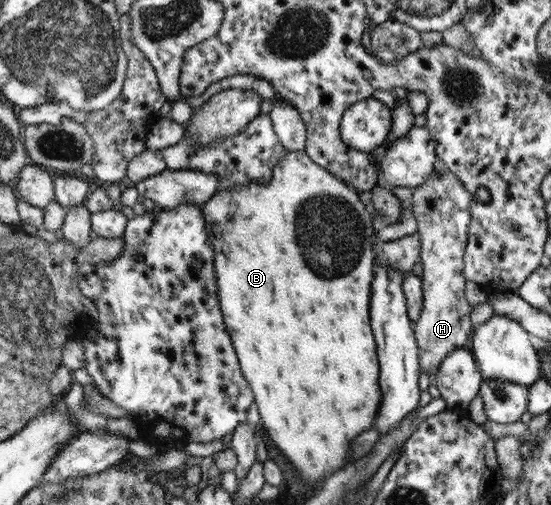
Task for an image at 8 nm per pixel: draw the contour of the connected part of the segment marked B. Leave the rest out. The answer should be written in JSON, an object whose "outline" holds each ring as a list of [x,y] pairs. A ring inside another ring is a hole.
{"outline":[[[287,150],[286,156],[273,167],[272,176],[268,181],[250,185],[234,186],[216,192],[213,198],[203,204],[202,213],[206,222],[209,244],[213,250],[213,264],[217,276],[218,298],[222,311],[224,328],[231,336],[239,363],[252,389],[260,420],[272,442],[286,456],[292,467],[304,484],[318,484],[333,471],[344,468],[348,457],[351,456],[351,442],[365,430],[372,428],[381,405],[381,390],[378,384],[378,356],[376,342],[370,328],[370,295],[371,282],[374,278],[374,245],[376,243],[376,226],[372,214],[362,203],[358,192],[349,190],[350,185],[342,182],[326,168],[312,162],[304,150]]]}

